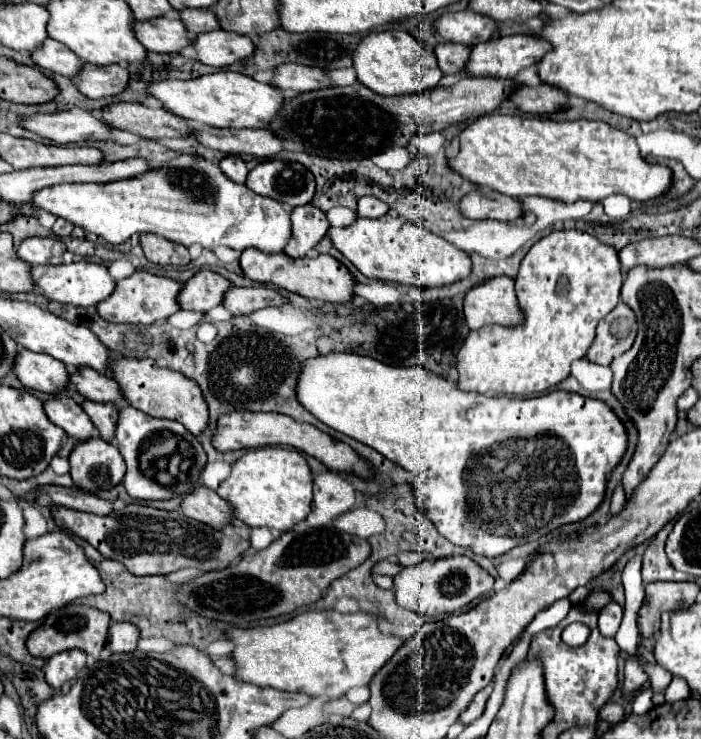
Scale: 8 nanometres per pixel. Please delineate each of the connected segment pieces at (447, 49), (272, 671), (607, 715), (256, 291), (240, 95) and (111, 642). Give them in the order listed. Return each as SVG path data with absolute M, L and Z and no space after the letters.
M438 43L434 47L434 55L444 75L460 75L460 71L464 71L466 61L470 57L470 47L454 45L454 43Z
M328 609L328 611L300 613L294 619L268 627L230 629L228 637L236 643L236 649L232 653L236 661L236 679L280 691L300 691L322 699L338 699L356 685L368 685L374 673L380 671L380 667L402 647L404 639L380 631L380 621L382 617L364 611L340 613Z
M606 703L604 707L600 707L598 717L602 721L608 721L608 723L618 723L624 717L624 709L618 703Z
M232 287L224 295L224 307L230 309L234 315L250 315L258 309L282 307L286 303L288 303L288 299L282 297L272 287L250 287L250 289Z
M218 71L188 81L180 81L180 79L154 81L146 87L146 93L158 99L162 107L168 109L170 113L186 121L196 121L198 125L210 125L210 127L262 129L278 115L284 103L284 97L280 97L278 89L274 89L272 85L258 83L246 75L232 71Z
M120 621L120 623L112 623L112 627L108 631L106 647L112 653L130 653L138 647L138 639L140 639L138 627L134 623Z

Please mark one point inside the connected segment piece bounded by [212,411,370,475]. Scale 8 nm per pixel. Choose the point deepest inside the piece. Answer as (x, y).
(238, 429)

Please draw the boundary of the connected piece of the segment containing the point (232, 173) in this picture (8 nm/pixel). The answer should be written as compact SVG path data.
M226 155L222 161L220 161L220 169L236 183L244 183L246 181L246 175L248 175L248 167L246 163L236 157L236 155Z

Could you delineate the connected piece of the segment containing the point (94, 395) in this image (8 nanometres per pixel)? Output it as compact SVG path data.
M88 367L84 371L72 369L70 385L74 385L74 389L90 401L96 401L96 403L110 401L118 407L122 403L122 393L118 383L108 375L96 375L96 371L88 371Z

